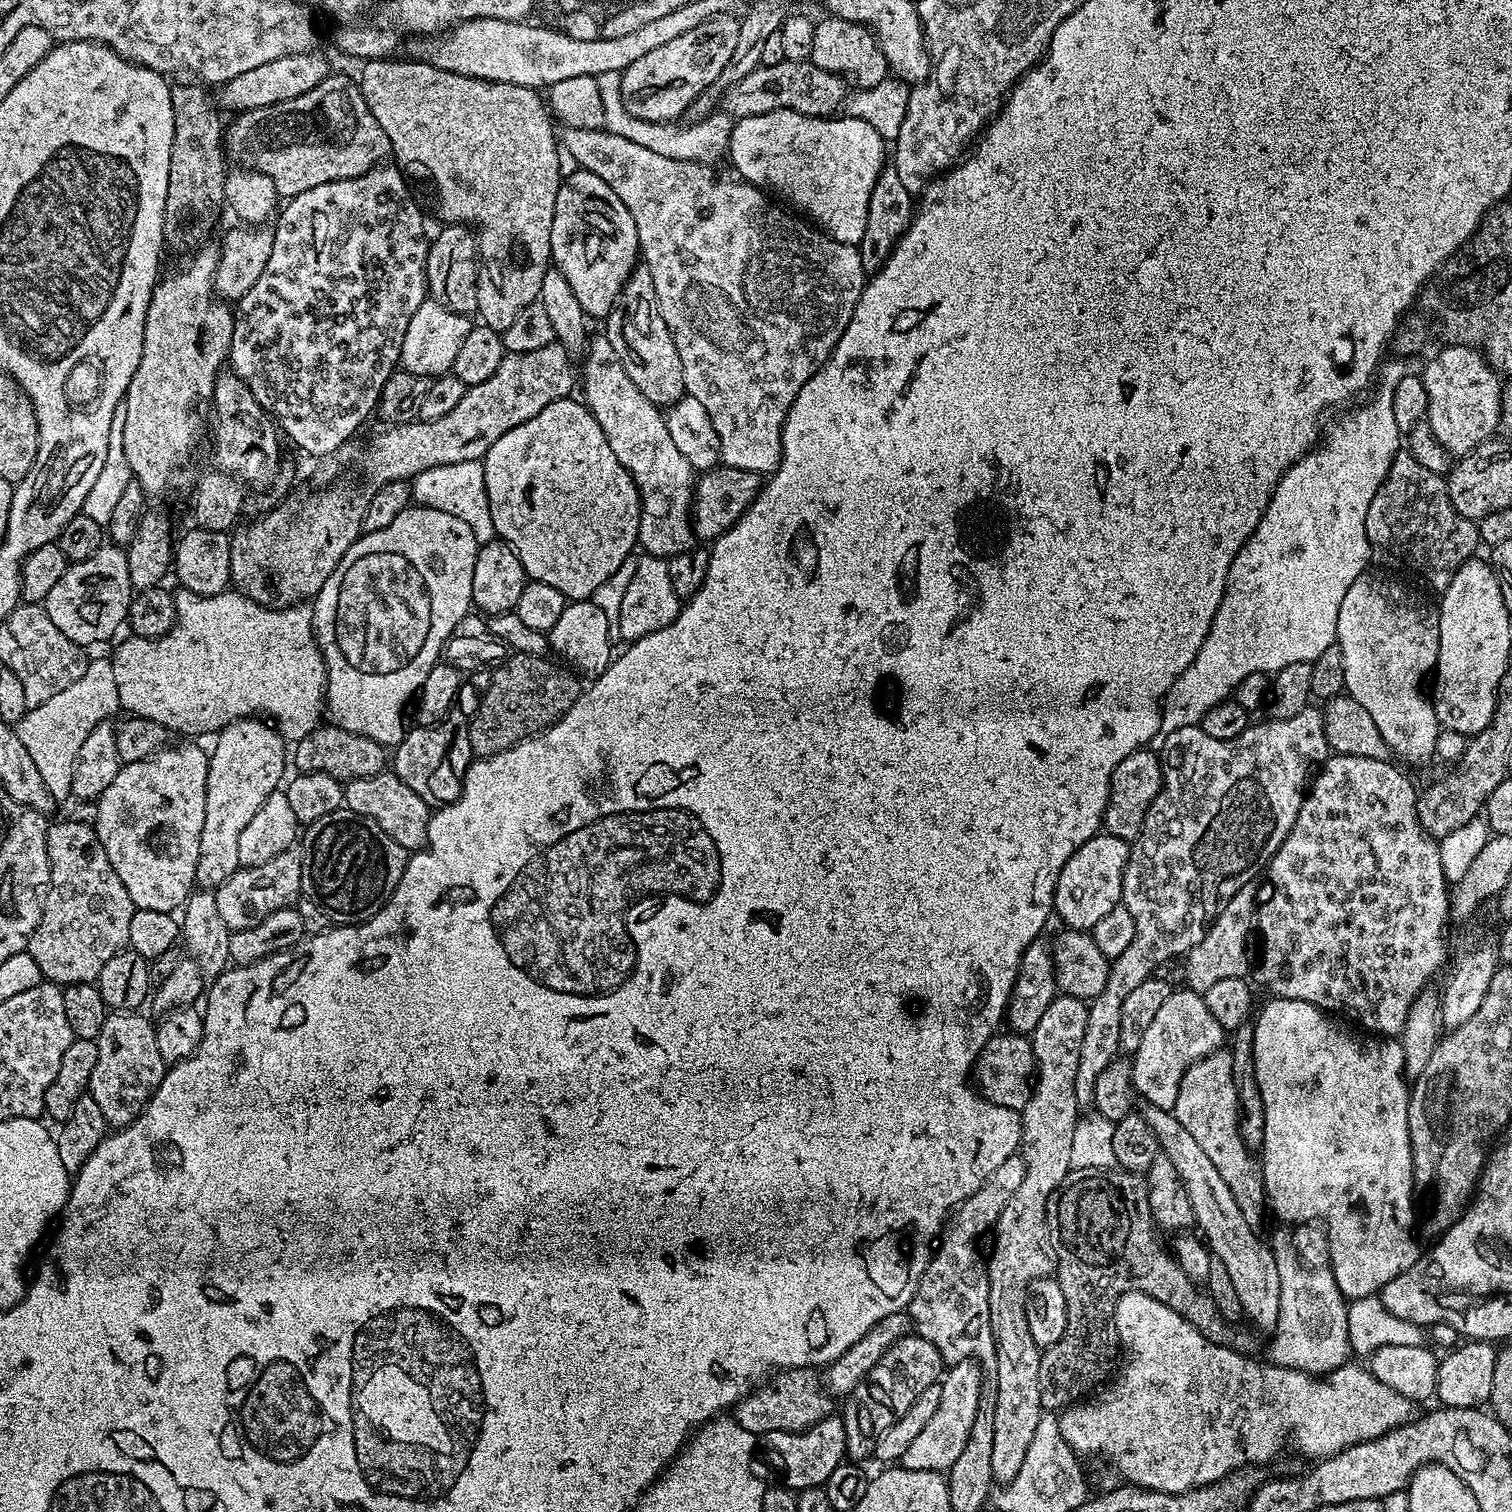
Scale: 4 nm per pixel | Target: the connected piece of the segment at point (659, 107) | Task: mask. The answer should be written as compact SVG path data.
M735 15L710 17L708 21L702 22L694 30L688 30L686 34L681 34L672 41L658 46L658 50L650 50L650 54L638 58L638 62L630 62L630 66L620 73L622 102L626 106L626 110L630 110L630 114L634 114L634 118L642 118L655 124L672 122L683 117L687 113L688 107L711 84L716 83L716 80L722 74L722 70L726 70L730 57L734 54L734 46L738 42L739 29L740 22Z

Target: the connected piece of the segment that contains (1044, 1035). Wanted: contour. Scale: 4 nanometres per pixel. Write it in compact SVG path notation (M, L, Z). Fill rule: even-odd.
M1058 994L1050 1006L1046 1006L1046 1014L1042 1014L1038 1026L1034 1026L1030 1033L1036 1074L1030 1102L1026 1102L1020 1113L1018 1152L1024 1157L1024 1177L994 1225L992 1252L990 1248L986 1256L990 1326L996 1343L996 1401L992 1404L990 1466L992 1479L1000 1486L1009 1484L1018 1470L1022 1470L1022 1461L1026 1458L1026 1450L1030 1450L1038 1418L1045 1411L1038 1382L1042 1349L1030 1335L1026 1304L1032 1283L1051 1277L1056 1271L1056 1251L1048 1229L1048 1203L1070 1171L1074 1130L1082 1115L1081 1105L1076 1103L1074 1094L1074 1074L1078 1074L1087 1017L1088 1004L1085 1001Z

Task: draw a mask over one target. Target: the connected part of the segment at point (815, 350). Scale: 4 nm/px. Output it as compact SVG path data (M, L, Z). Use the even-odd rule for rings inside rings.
M564 128L562 132L562 148L577 160L579 167L590 174L598 174L618 198L622 198L622 206L630 210L630 218L634 218L634 226L640 243L639 255L642 263L648 267L654 277L654 291L658 294L658 310L662 310L670 334L674 338L674 346L678 346L678 358L682 358L682 378L687 395L698 398L702 406L706 406L706 414L710 414L710 422L714 422L714 430L720 443L720 459L729 468L750 470L761 474L775 472L782 455L782 430L784 419L798 398L798 390L806 386L806 382L830 358L834 346L838 346L838 338L850 326L850 318L856 309L858 298L866 283L866 273L862 266L862 258L857 245L838 242L825 236L807 219L783 212L779 203L771 204L765 193L753 184L747 184L735 175L723 176L722 173L708 162L695 160L675 160L662 158L662 154L654 154L654 150L646 150L646 146L638 146L638 142L630 142L630 138L622 138L618 134L610 134L601 129L578 130Z

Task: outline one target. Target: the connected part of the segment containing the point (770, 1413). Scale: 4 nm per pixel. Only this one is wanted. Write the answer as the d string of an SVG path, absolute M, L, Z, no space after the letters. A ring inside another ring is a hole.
M790 1368L777 1371L771 1379L761 1383L755 1392L735 1405L734 1413L736 1412L736 1420L742 1431L749 1432L756 1438L763 1438L771 1432L806 1431L810 1426L833 1415L832 1403L834 1397L824 1387L817 1369Z

